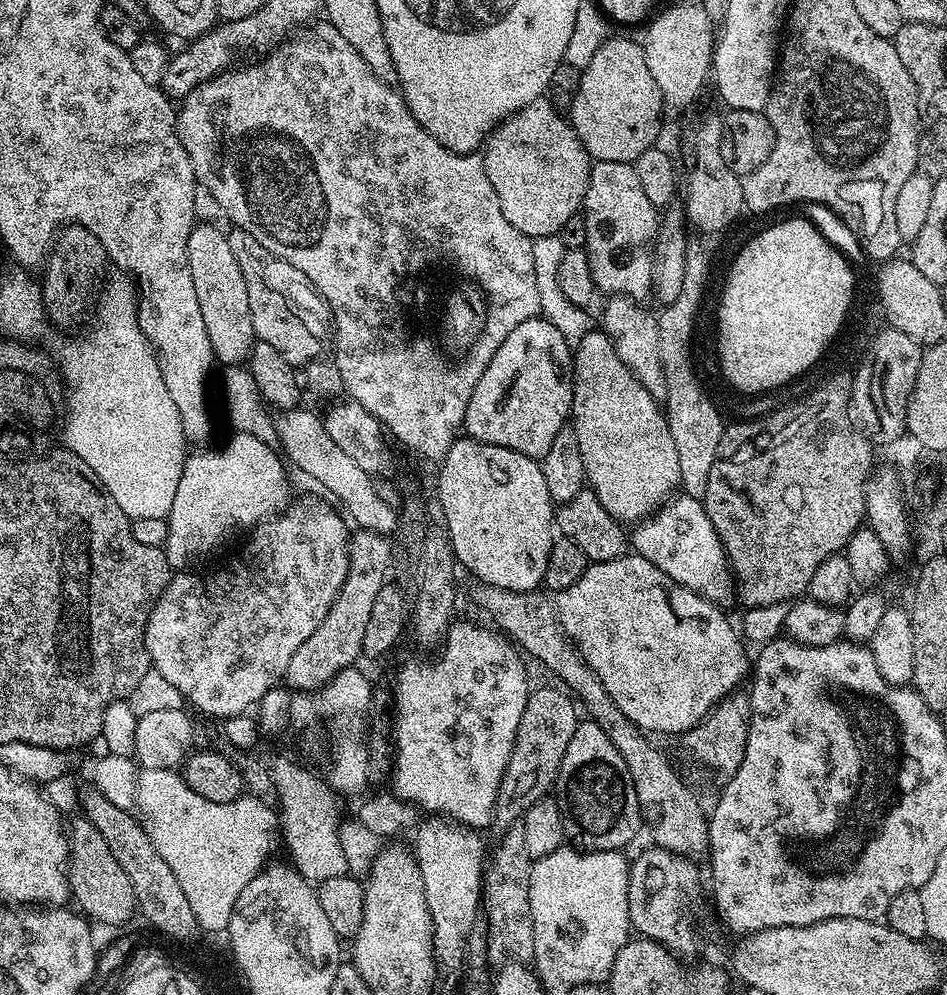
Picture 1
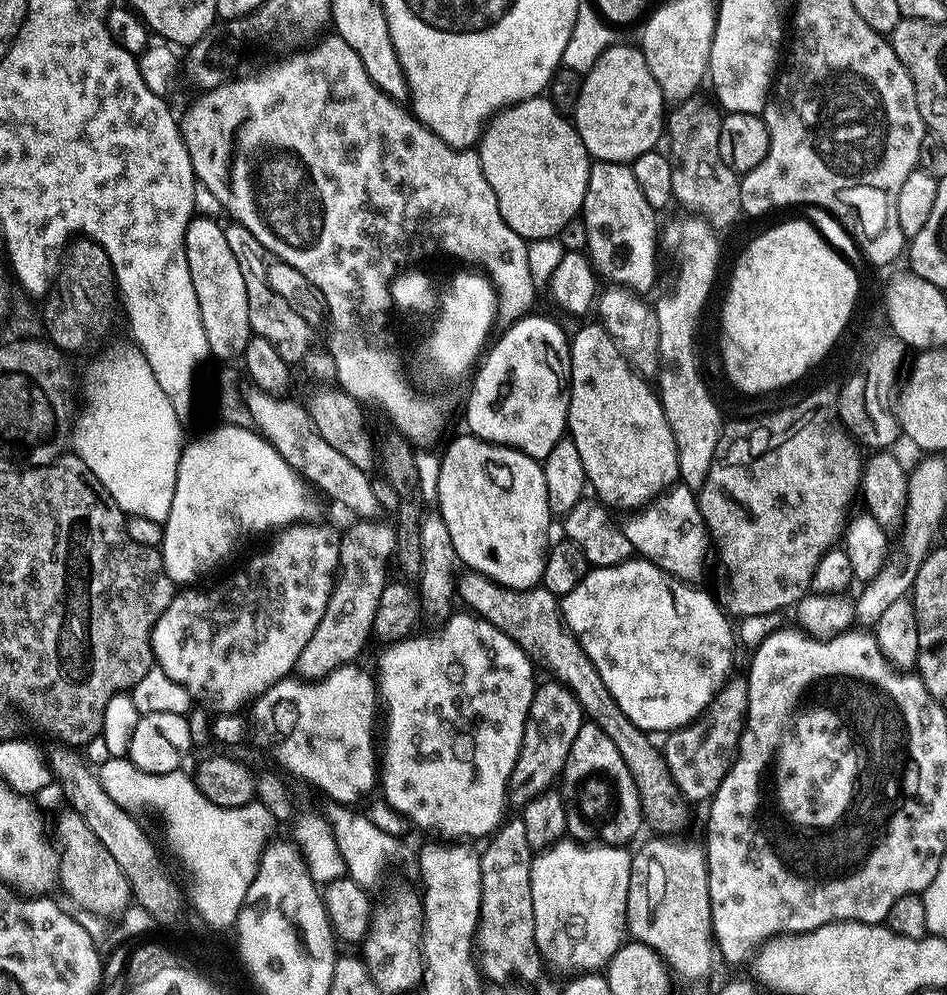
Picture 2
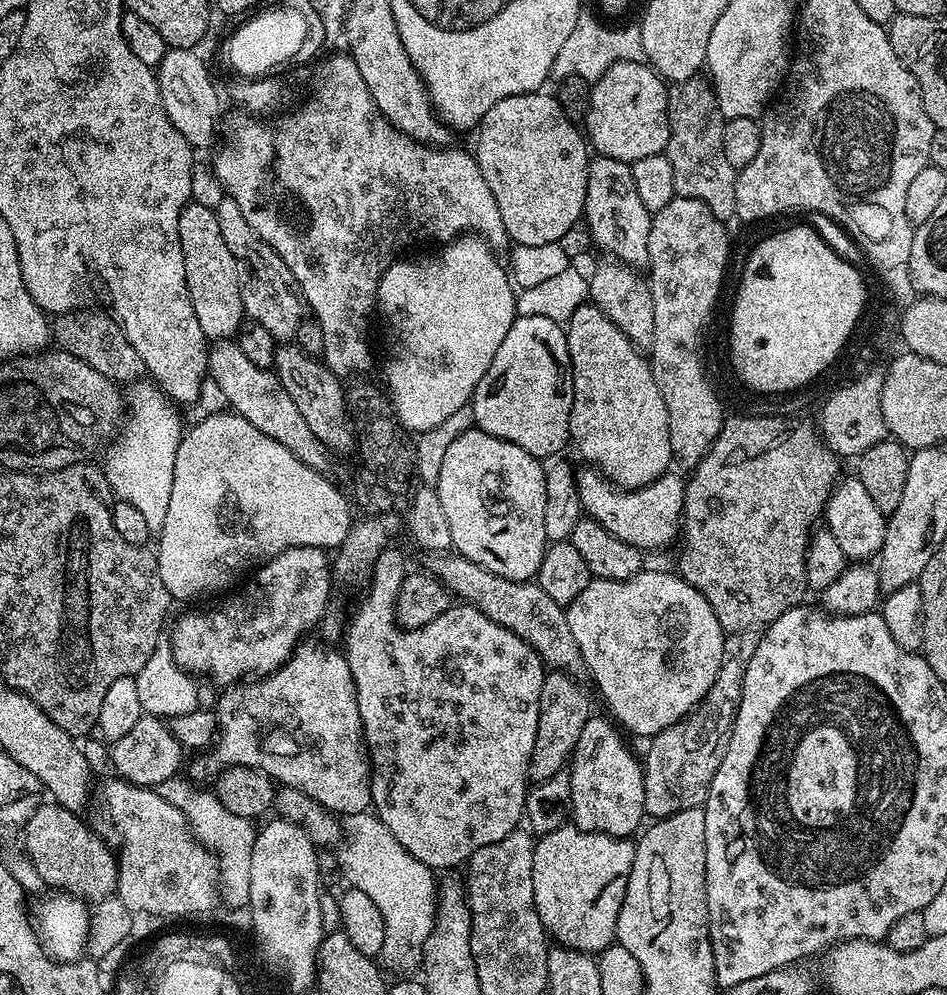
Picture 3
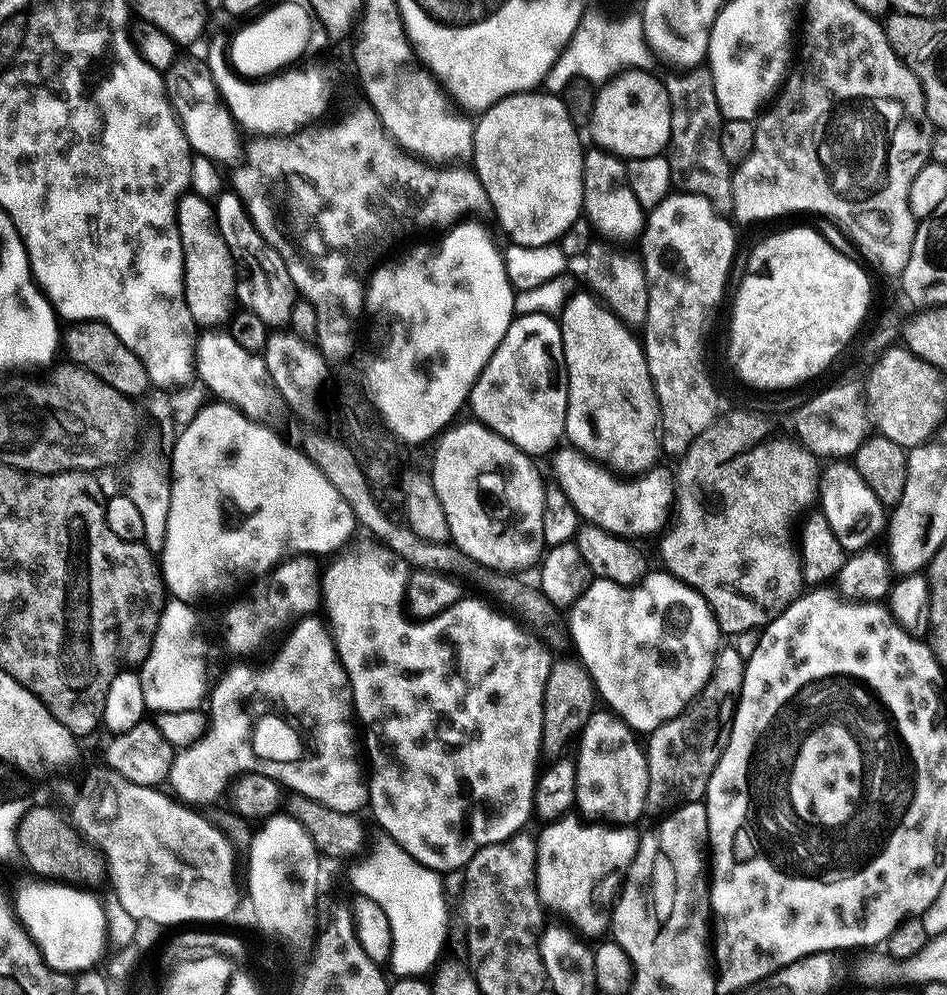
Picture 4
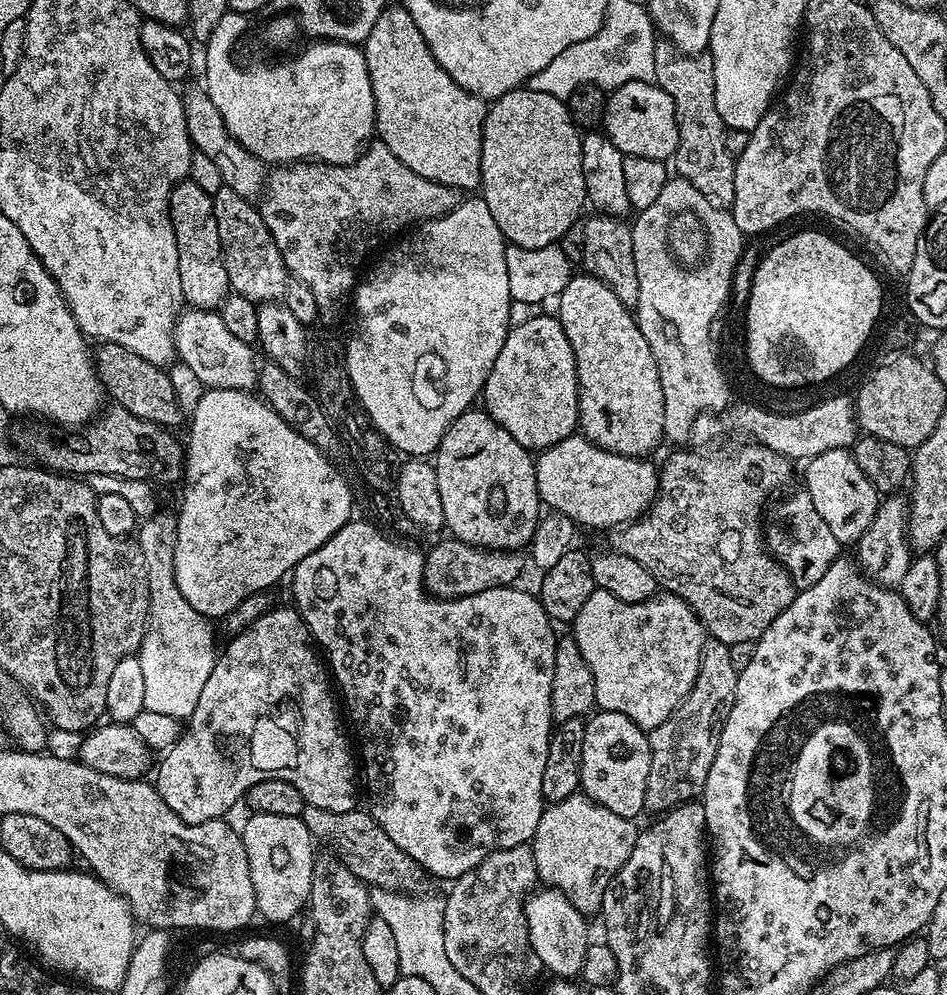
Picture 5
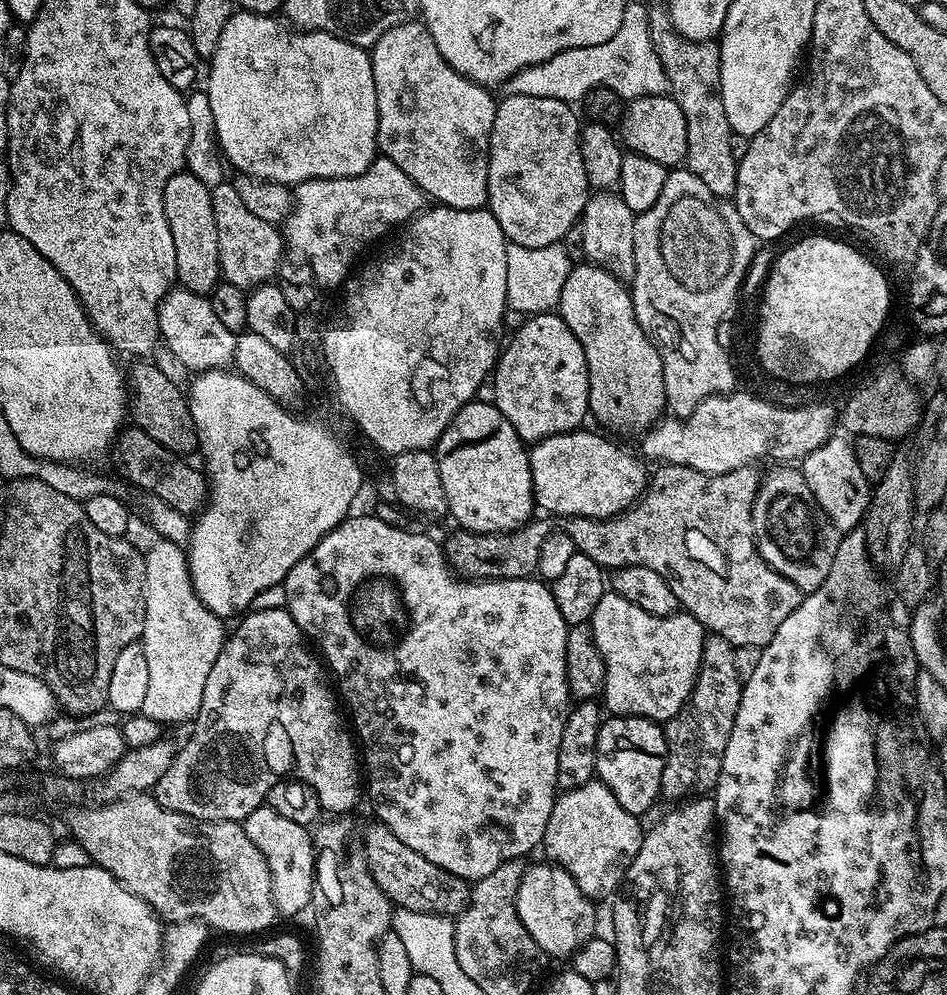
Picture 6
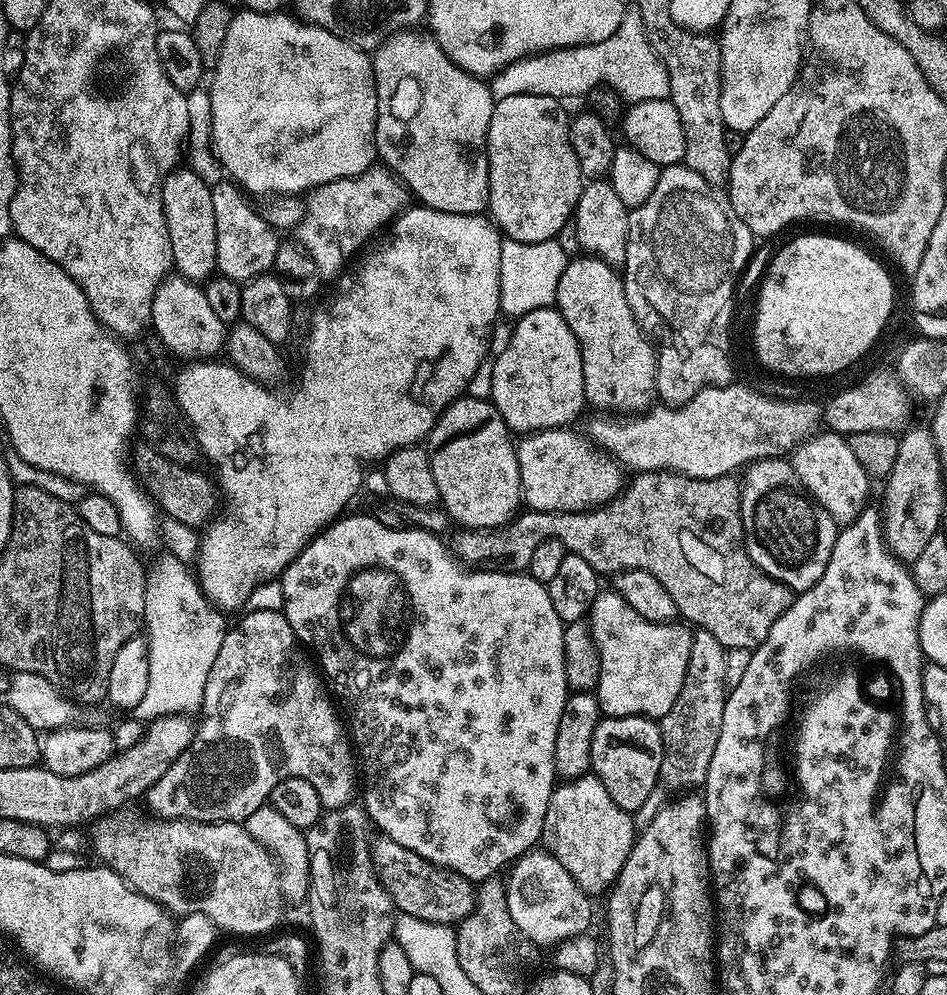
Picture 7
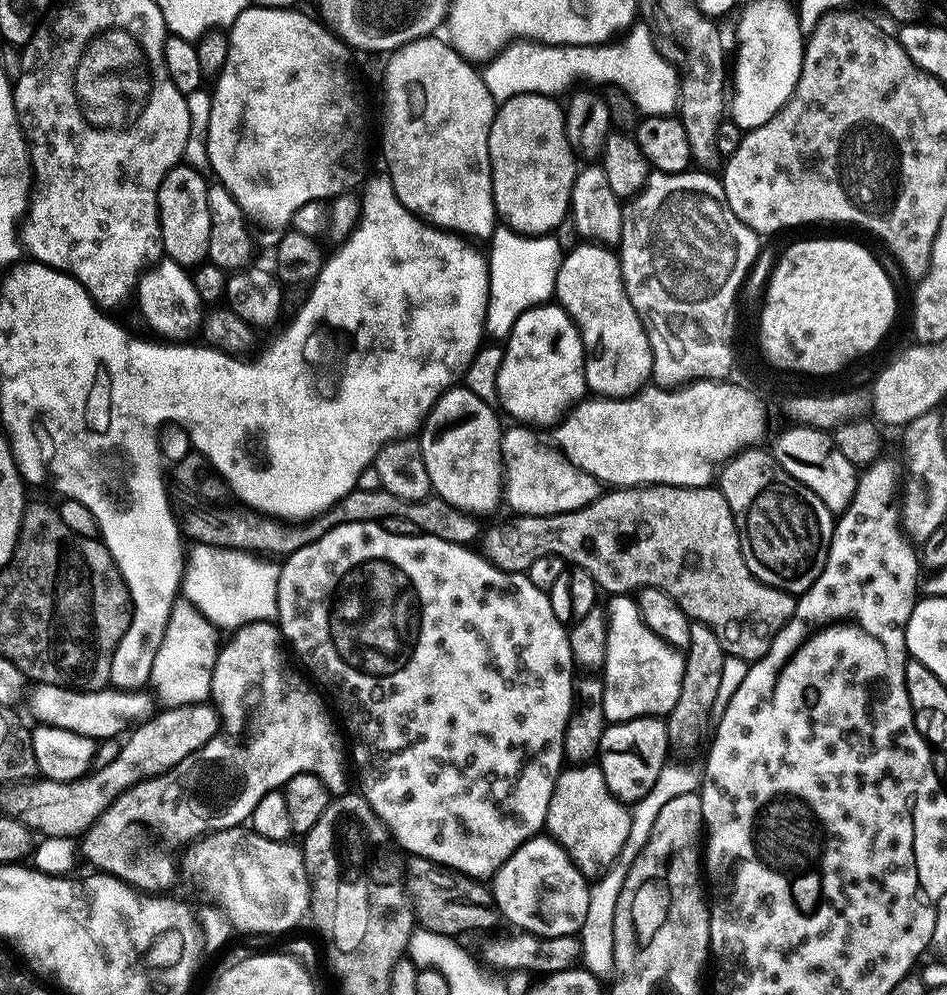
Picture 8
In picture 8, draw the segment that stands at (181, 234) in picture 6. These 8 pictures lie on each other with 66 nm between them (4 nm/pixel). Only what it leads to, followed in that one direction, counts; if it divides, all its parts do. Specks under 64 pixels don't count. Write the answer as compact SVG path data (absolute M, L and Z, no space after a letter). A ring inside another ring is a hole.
M186 163L171 168L158 186L158 214L164 256L192 270L208 260L210 246L210 202L208 201L209 181L205 173Z

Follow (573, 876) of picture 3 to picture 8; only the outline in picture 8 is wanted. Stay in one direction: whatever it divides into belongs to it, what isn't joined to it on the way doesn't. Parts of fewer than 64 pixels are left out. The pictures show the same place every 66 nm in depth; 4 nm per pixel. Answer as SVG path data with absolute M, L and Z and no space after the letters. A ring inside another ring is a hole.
M595 763L568 766L561 771L556 779L554 794L550 798L546 832L557 844L564 847L565 854L572 859L576 869L585 878L601 876L616 861L618 854L622 854L622 846L626 846L626 834L630 834L631 821L631 811L618 798L614 798L614 794L610 794L606 786L606 778Z

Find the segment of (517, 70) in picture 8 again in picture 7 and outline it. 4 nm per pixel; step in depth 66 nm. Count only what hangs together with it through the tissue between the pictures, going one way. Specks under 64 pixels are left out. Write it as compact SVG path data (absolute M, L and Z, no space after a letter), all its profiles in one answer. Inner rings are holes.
M635 6L629 7L625 11L619 30L610 38L597 44L577 44L575 48L554 48L550 52L537 52L531 56L524 56L512 64L507 64L490 80L493 101L514 98L514 94L538 94L557 98L580 96L583 92L598 87L599 84L609 84L618 95L625 96L632 104L669 99L668 75L646 38L642 14Z

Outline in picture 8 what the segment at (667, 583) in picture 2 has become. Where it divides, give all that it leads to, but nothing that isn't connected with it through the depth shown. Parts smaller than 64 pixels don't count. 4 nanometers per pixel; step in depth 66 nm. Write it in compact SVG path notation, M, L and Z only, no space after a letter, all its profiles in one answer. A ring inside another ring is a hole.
M616 594L609 600L612 601L606 604L606 662L602 669L604 697L600 703L604 707L604 719L621 724L627 720L667 717L682 690L684 652L673 648L646 626L631 595Z

